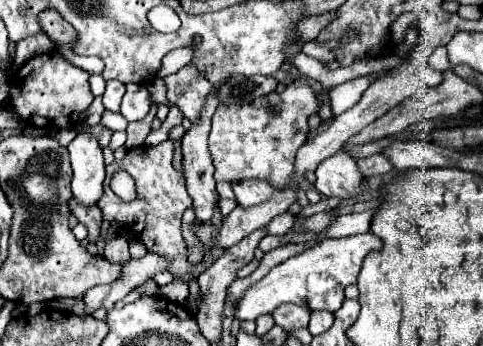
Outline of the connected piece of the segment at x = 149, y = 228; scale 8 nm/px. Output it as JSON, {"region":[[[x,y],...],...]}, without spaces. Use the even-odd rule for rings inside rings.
{"region":[[[167,139],[155,147],[137,147],[129,149],[123,161],[113,161],[107,167],[107,181],[105,181],[105,195],[99,199],[99,209],[103,213],[105,221],[121,221],[125,229],[131,232],[141,243],[145,243],[149,253],[165,255],[175,259],[171,265],[171,273],[175,277],[183,275],[199,275],[205,271],[205,265],[191,267],[185,257],[185,241],[181,237],[181,215],[187,207],[191,207],[191,197],[185,189],[185,177],[173,167],[173,155],[175,155],[175,141]],[[119,169],[127,171],[135,181],[137,199],[131,203],[121,201],[109,187],[109,181],[113,173]]]}

